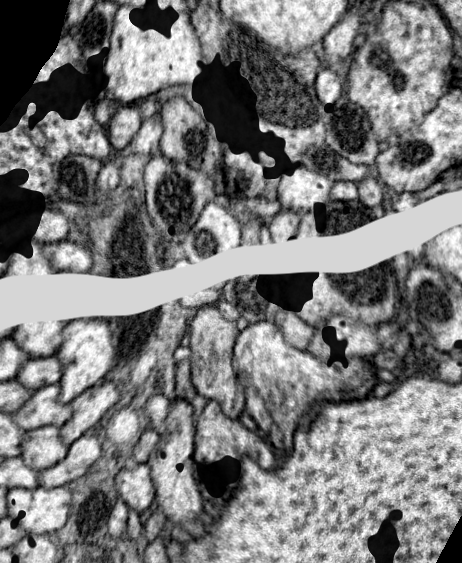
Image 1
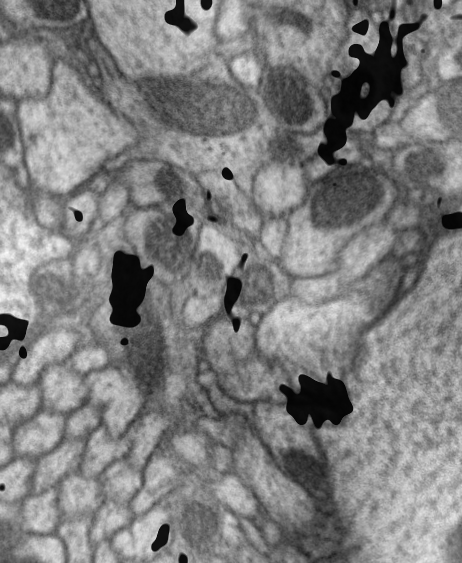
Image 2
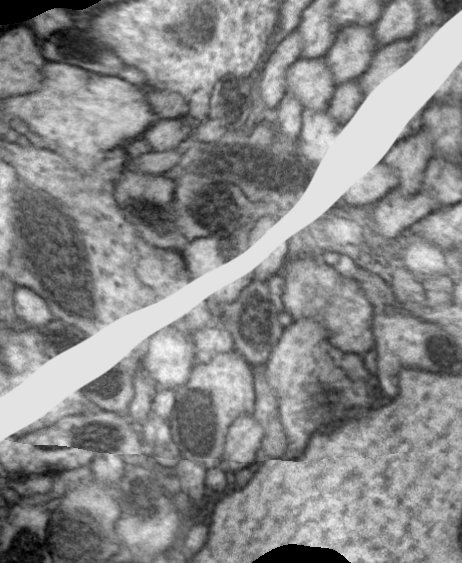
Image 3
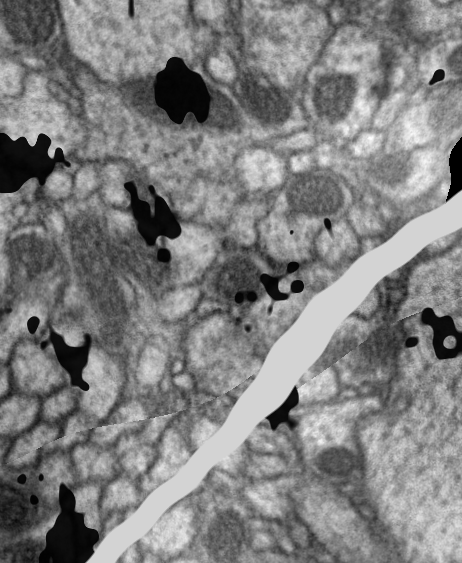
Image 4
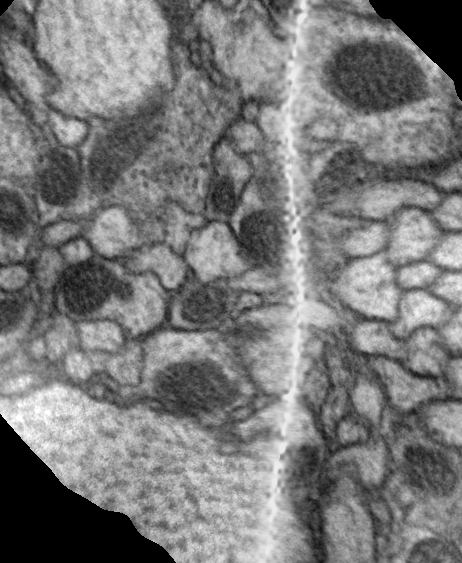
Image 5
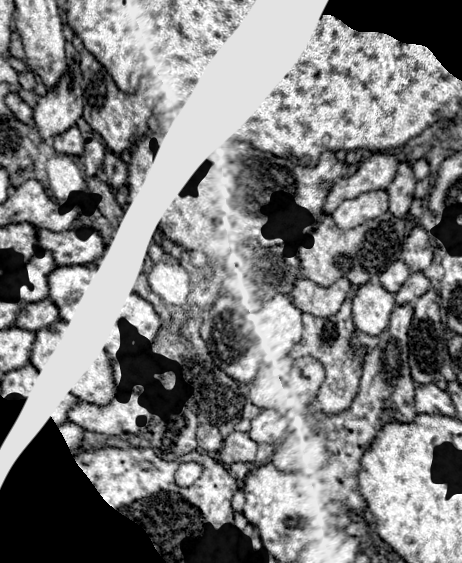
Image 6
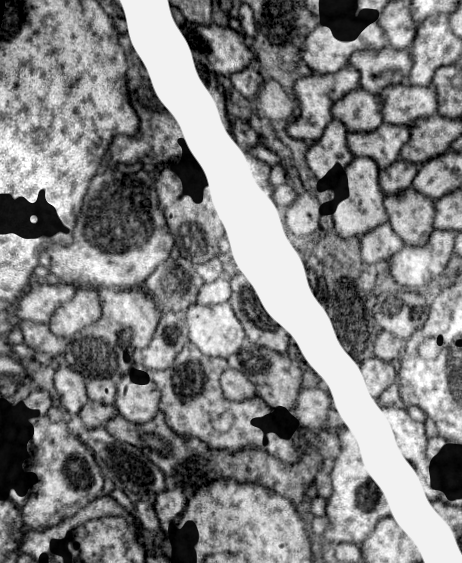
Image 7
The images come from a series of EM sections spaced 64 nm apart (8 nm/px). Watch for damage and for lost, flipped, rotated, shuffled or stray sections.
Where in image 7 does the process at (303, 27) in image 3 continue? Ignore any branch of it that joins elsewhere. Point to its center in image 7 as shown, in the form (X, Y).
(461, 209)

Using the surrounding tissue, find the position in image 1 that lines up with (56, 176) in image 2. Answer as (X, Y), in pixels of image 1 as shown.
(124, 82)

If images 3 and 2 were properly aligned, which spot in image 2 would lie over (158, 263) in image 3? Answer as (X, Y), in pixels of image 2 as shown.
(218, 193)

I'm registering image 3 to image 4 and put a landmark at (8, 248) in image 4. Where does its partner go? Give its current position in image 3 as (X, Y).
(226, 79)

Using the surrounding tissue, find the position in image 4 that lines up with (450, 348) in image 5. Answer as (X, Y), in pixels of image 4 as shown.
(118, 463)

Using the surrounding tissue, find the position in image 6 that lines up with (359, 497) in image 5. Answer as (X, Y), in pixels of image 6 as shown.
(46, 87)

